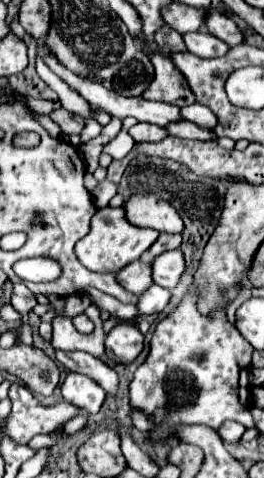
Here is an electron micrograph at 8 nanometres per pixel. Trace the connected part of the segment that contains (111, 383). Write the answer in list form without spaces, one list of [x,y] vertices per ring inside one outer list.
[[[55,351],[55,359],[73,373],[83,373],[87,377],[91,377],[97,385],[101,385],[105,389],[107,395],[115,395],[117,387],[119,387],[119,375],[115,373],[115,369],[107,367],[101,359],[83,353],[83,351]]]

